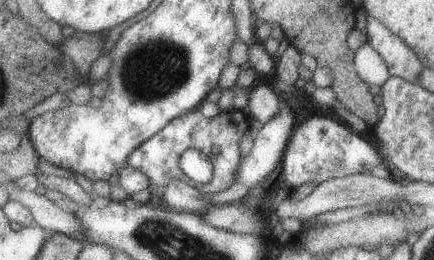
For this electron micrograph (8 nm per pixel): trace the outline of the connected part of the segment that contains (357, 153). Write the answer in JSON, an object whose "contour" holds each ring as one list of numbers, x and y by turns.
{"contour":[[314,116,302,121,288,141,282,160,282,181,292,191,306,182,318,184,336,177,369,173,382,161,377,145,366,140,364,134,352,132,348,125,334,118]]}

